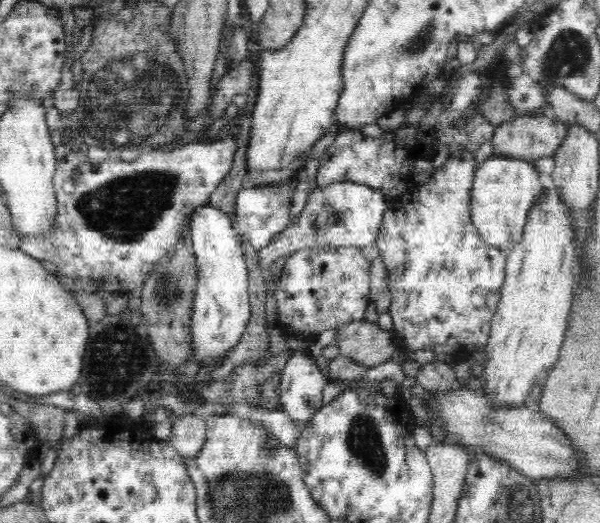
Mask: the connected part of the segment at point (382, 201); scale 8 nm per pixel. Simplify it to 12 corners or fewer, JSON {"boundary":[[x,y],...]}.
{"boundary":[[356,182],[316,189],[296,225],[259,250],[376,245],[388,198]]}

